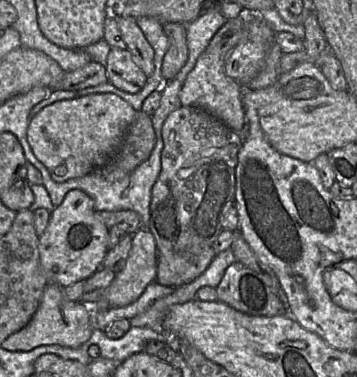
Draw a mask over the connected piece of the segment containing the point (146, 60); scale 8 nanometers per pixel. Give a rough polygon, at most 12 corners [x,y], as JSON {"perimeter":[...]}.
{"perimeter":[[115,16],[134,62],[147,77],[155,52],[136,18]]}

